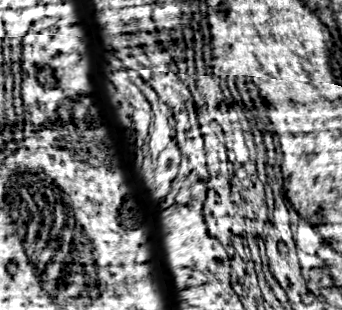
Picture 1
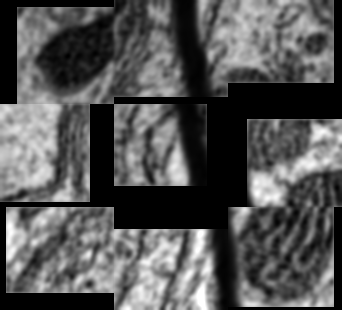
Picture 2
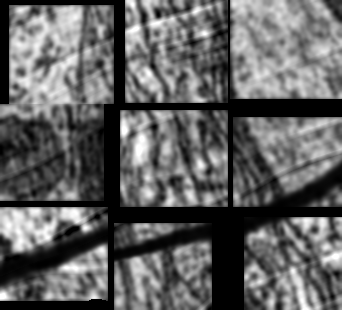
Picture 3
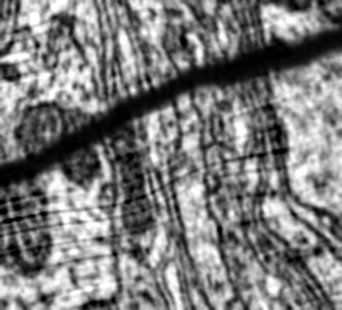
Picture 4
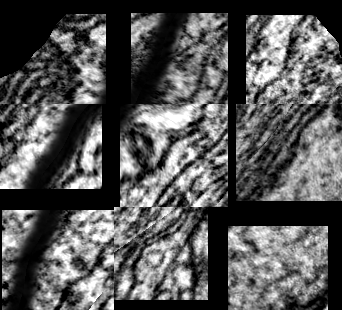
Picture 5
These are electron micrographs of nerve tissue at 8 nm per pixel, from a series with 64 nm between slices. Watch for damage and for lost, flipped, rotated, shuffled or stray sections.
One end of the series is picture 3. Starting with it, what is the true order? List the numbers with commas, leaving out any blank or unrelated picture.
3, 1, 5, 4, 2

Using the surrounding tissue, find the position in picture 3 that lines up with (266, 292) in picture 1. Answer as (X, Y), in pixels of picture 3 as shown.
(289, 243)

